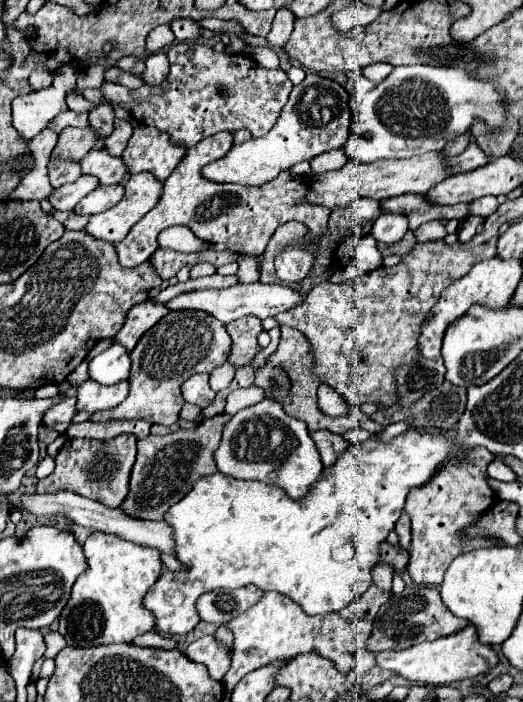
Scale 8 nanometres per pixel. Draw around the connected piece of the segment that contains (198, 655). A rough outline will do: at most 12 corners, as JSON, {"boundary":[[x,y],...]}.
{"boundary":[[205,635],[185,649],[215,681],[231,667],[231,647]]}

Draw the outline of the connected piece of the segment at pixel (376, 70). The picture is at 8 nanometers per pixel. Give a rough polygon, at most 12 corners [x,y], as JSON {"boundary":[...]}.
{"boundary":[[373,63],[363,75],[377,85],[387,79],[393,65]]}

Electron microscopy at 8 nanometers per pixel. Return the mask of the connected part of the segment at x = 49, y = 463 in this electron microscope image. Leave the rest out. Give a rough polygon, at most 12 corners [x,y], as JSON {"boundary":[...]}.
{"boundary":[[45,455],[37,463],[37,479],[53,471],[53,457]]}

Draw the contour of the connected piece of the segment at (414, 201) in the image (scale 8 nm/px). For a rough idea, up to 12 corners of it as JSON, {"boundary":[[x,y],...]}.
{"boundary":[[399,195],[383,211],[409,217],[409,229],[431,219],[465,219],[469,203],[435,205],[425,195]]}

